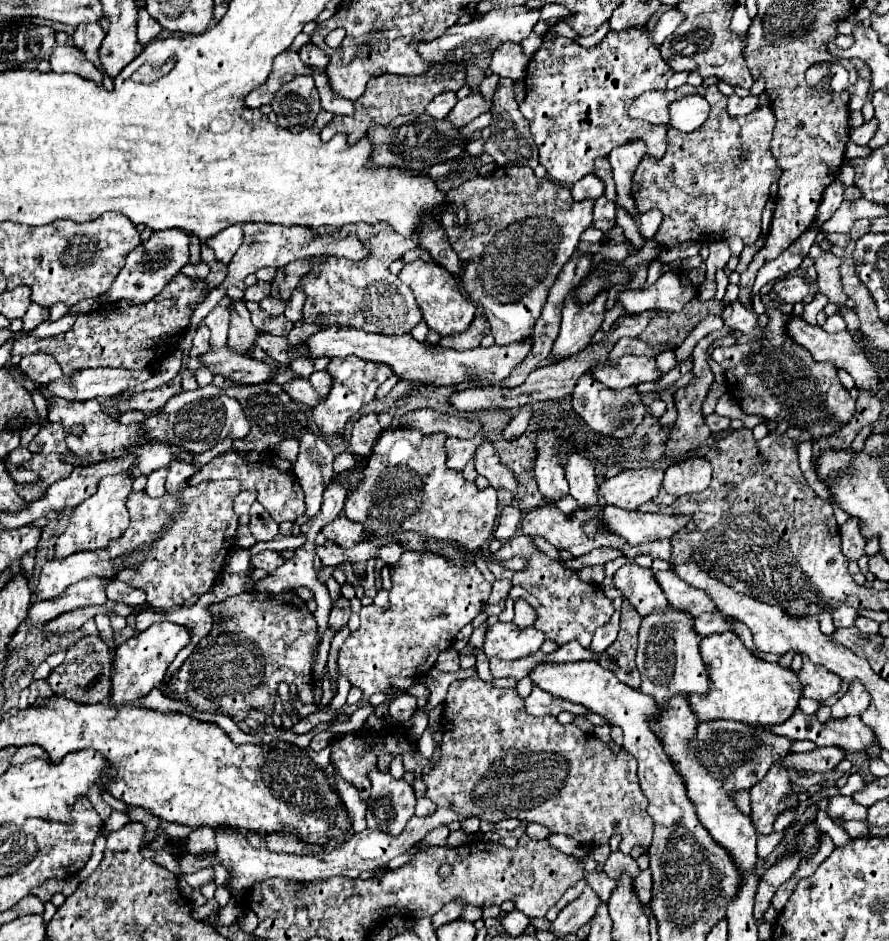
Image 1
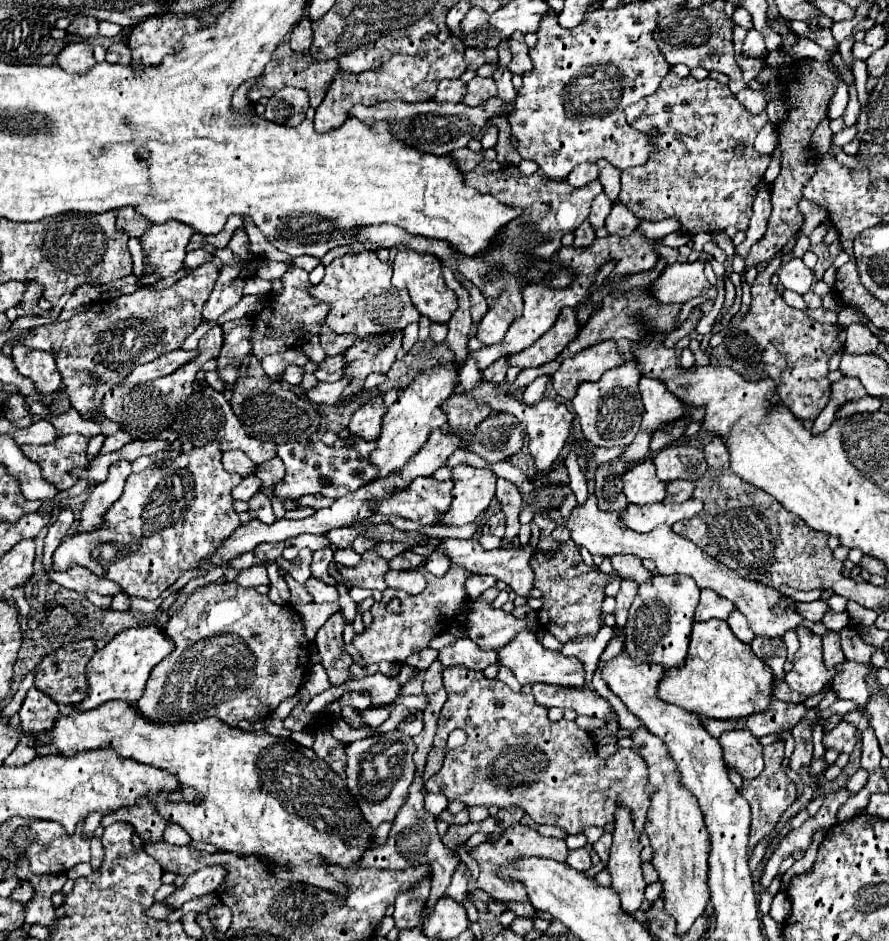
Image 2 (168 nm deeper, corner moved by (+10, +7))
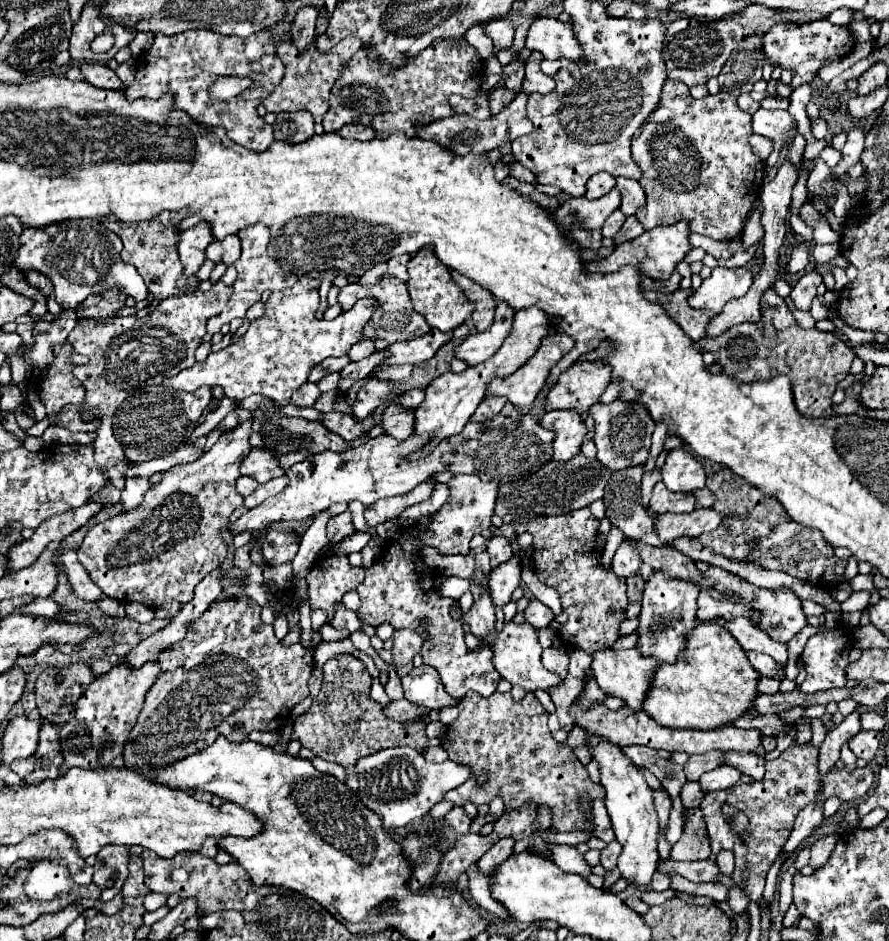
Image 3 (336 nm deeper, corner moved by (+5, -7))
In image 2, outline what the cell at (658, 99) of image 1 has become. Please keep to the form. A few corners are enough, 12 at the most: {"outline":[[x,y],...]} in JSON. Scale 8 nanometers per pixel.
{"outline":[[668,73],[626,109],[654,155],[620,201],[684,233],[746,231],[768,115]]}

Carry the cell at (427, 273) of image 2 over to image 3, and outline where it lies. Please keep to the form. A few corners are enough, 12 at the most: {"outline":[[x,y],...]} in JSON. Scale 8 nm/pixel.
{"outline":[[425,247],[409,259],[407,289],[429,327],[447,333],[473,305]]}

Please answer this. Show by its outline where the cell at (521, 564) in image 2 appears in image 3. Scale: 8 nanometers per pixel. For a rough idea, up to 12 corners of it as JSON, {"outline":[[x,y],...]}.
{"outline":[[535,597],[523,611],[525,621],[535,629],[547,627],[555,617]]}

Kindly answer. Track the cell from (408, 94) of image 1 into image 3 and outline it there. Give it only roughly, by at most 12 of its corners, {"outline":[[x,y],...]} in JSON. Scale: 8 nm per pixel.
{"outline":[[431,43],[401,69],[361,49],[331,89],[323,129],[381,139],[479,95],[475,47]]}

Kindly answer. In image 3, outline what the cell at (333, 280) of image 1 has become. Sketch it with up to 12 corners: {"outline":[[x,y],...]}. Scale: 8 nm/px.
{"outline":[[393,275],[375,285],[349,283],[337,299],[349,311],[377,303],[363,327],[377,351],[431,329]]}

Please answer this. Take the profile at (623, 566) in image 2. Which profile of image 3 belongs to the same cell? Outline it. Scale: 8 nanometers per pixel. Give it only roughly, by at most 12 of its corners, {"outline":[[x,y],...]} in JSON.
{"outline":[[625,539],[611,563],[621,579],[639,573],[641,559]]}

